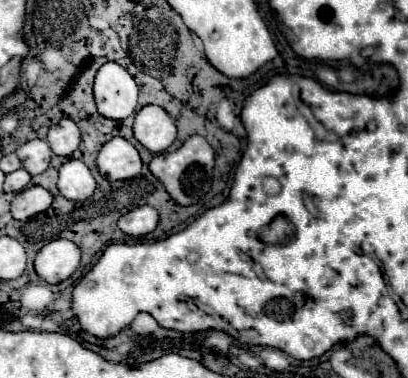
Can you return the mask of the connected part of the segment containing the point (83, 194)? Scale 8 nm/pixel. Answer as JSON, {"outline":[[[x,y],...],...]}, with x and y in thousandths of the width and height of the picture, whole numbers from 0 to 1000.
{"outline":[[[172,421],[142,452],[142,500],[172,532],[206,532],[230,511],[235,484],[196,421]]]}

